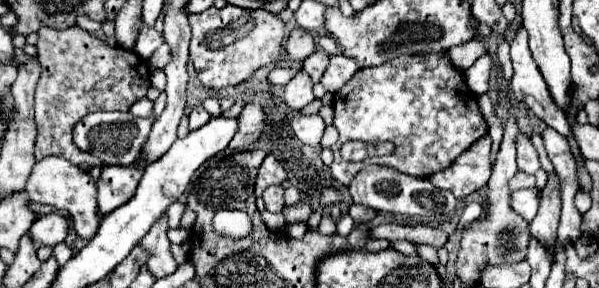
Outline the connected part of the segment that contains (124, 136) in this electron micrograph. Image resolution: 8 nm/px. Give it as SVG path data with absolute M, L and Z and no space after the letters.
M165 92L155 100L153 114L149 118L135 118L129 112L93 112L93 114L87 114L81 122L77 122L77 126L73 130L73 140L81 150L99 156L109 166L131 166L139 158L141 146L145 144L157 116L163 112L163 108L165 108Z

